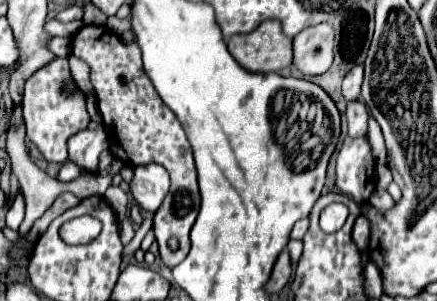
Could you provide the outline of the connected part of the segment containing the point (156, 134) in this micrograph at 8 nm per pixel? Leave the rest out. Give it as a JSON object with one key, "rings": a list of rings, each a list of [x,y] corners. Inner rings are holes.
{"rings":[[[84,26],[72,38],[72,54],[82,58],[92,74],[92,86],[96,90],[98,108],[102,112],[102,122],[108,132],[110,150],[116,158],[124,160],[128,166],[138,164],[162,164],[170,174],[170,192],[164,198],[164,214],[154,214],[154,232],[160,248],[160,258],[168,268],[180,264],[190,250],[190,228],[198,216],[200,192],[196,182],[196,166],[192,158],[190,142],[184,134],[182,124],[172,110],[160,100],[150,78],[142,70],[142,54],[138,44],[122,44],[120,36],[104,26]],[[176,236],[180,248],[172,252],[168,248],[168,238]]]}

